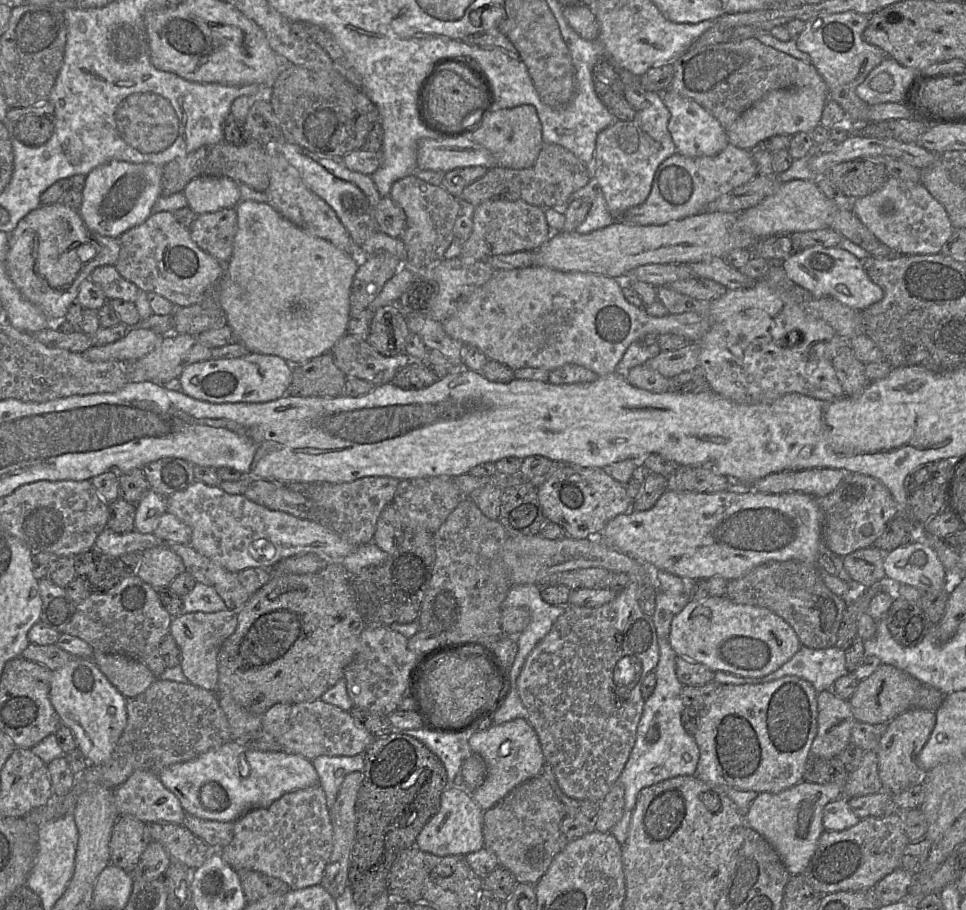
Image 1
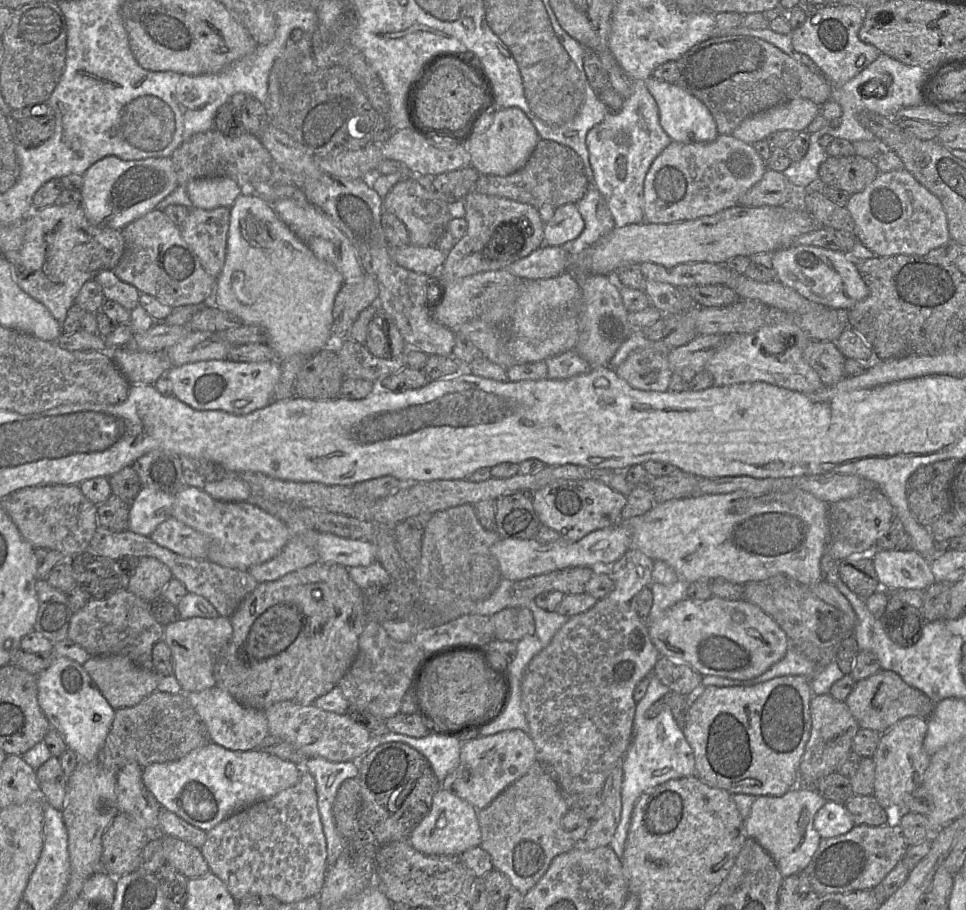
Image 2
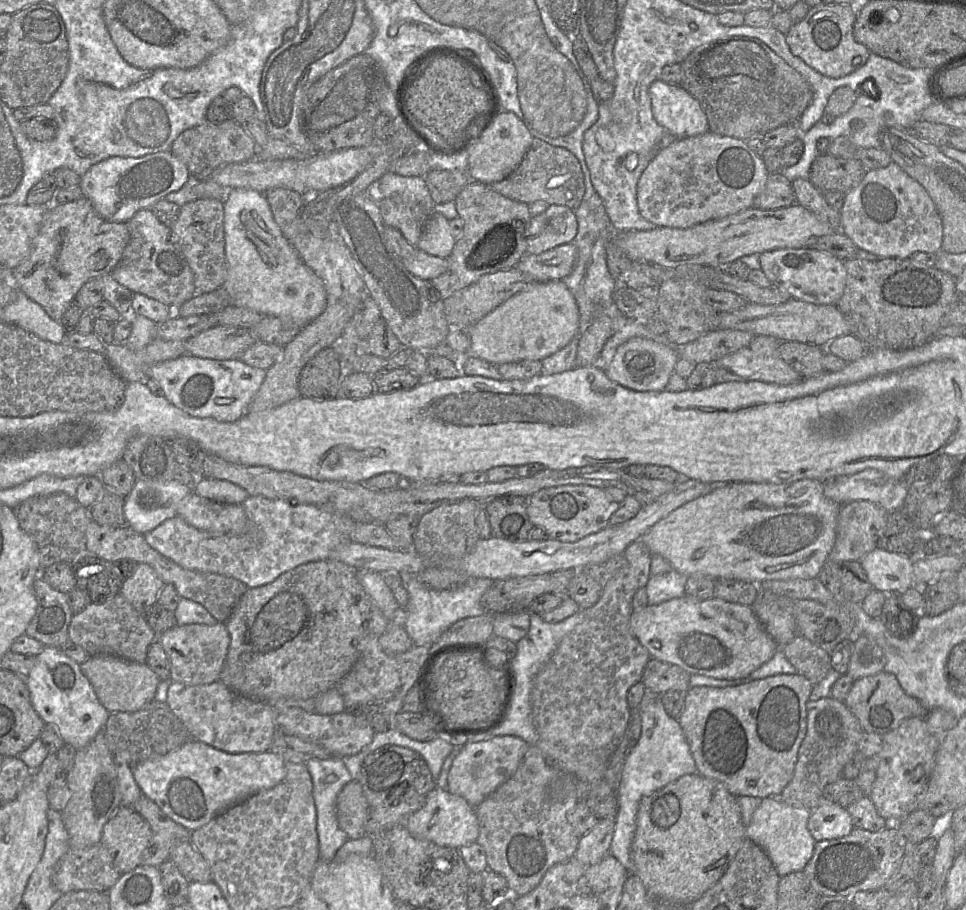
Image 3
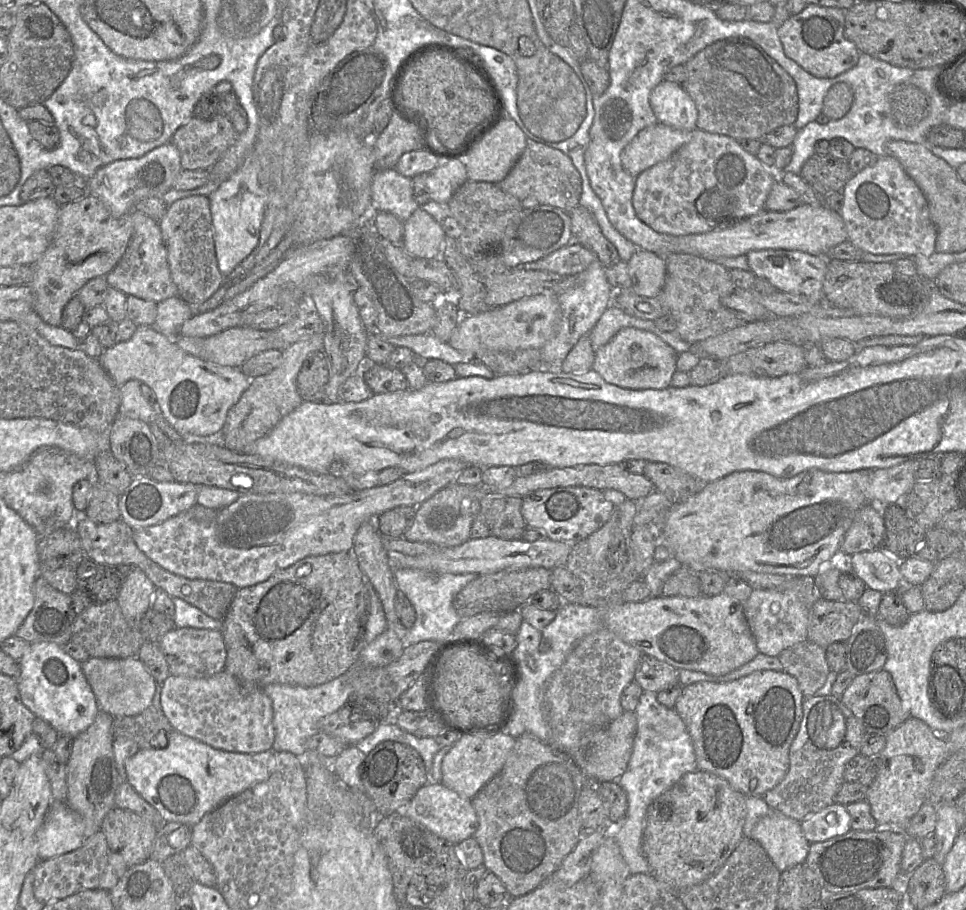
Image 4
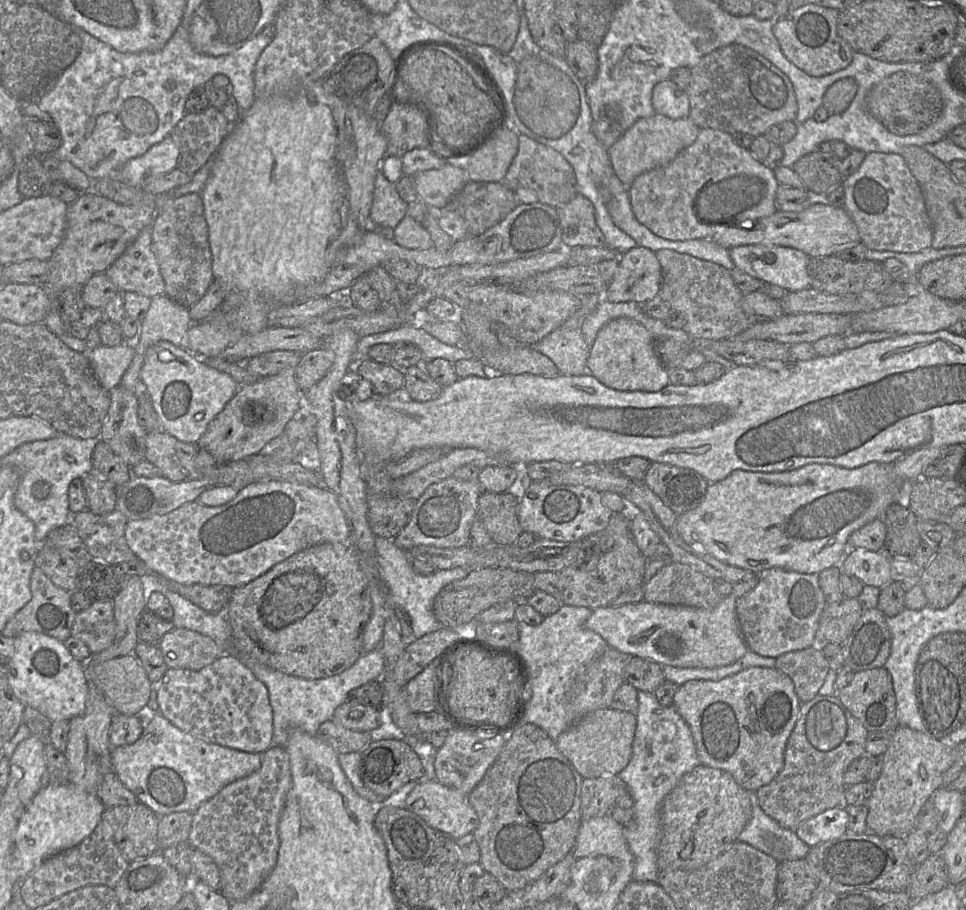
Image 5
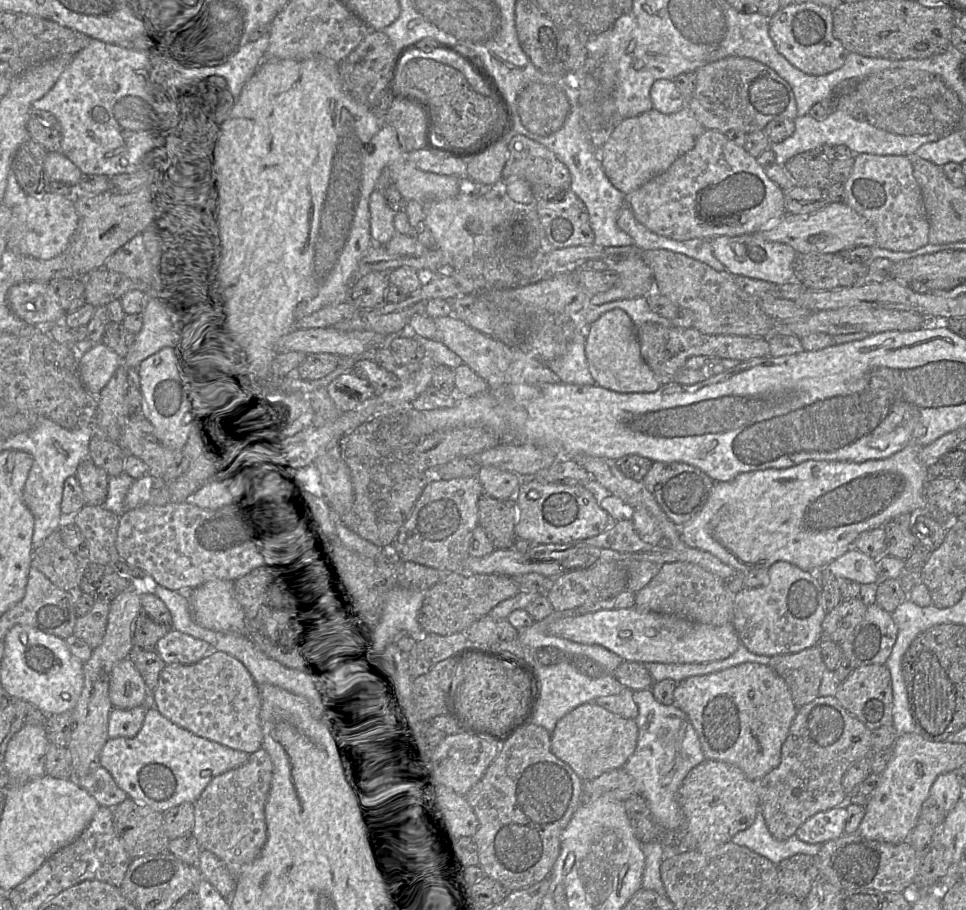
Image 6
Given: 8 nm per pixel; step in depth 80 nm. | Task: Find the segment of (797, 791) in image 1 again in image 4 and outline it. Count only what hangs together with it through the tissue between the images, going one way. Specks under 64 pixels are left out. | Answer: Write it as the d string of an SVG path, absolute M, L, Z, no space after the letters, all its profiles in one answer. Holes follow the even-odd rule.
M774 810L757 822L752 832L752 838L764 848L780 872L804 863L811 845L804 836L800 821Z

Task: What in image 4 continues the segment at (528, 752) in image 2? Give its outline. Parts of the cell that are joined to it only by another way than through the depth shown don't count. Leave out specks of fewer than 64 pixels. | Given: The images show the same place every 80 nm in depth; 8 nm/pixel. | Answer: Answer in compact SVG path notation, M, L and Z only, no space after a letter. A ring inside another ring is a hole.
M505 733L491 736L461 736L443 758L441 784L462 797L472 800L501 771L515 743L516 739Z

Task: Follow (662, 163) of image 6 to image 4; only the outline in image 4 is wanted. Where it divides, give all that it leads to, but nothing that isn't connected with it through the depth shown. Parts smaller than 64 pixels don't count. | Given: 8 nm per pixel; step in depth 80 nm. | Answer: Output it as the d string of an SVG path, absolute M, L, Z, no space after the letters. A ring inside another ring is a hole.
M660 122L642 129L622 150L621 162L631 175L667 160L692 138L692 131L674 129Z

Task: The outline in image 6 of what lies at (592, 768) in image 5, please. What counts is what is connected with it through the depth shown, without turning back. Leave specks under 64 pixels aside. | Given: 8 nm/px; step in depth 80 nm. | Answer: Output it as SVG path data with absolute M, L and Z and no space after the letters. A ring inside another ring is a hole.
M588 702L576 707L557 722L551 733L551 751L582 780L592 780L607 771L622 768L634 753L637 739L636 719L621 717L595 702Z

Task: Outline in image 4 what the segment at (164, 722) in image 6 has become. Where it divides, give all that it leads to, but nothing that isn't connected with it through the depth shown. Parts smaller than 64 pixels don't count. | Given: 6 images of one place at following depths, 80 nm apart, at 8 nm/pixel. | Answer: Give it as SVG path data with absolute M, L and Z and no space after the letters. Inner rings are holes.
M172 729L164 748L139 749L125 763L127 782L137 793L158 810L166 822L181 822L189 826L198 823L201 818L229 798L246 789L267 780L274 769L274 752L259 753L230 752L214 748L198 739Z

